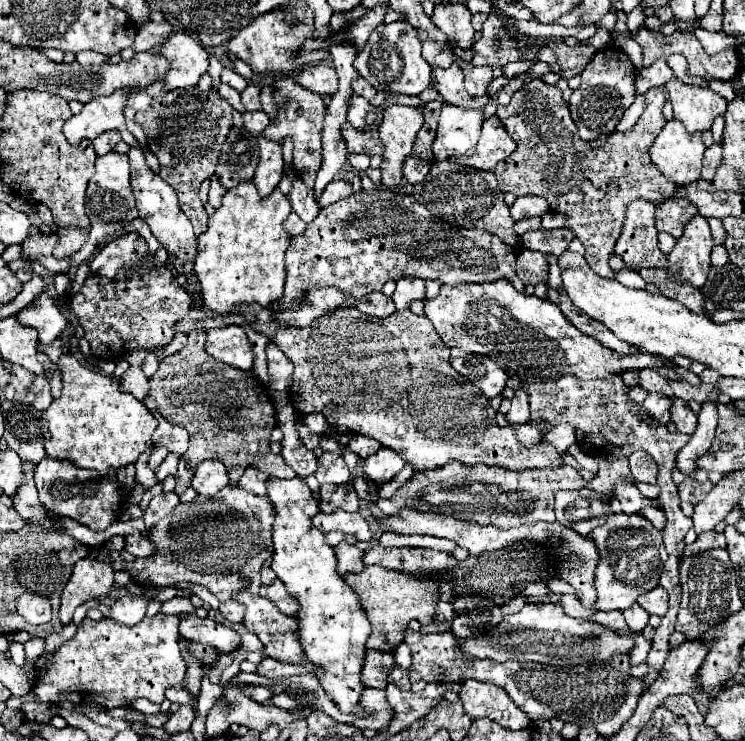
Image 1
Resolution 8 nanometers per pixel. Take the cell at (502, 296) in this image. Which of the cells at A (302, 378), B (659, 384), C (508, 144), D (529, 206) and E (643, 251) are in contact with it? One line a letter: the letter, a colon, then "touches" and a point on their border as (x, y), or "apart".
A: touches (437, 332)
B: touches (656, 370)
C: apart
D: apart
E: apart

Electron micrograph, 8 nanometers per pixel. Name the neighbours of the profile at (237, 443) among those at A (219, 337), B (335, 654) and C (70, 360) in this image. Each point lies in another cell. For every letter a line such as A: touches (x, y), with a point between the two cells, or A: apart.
A: touches (218, 359)
B: touches (282, 478)
C: touches (146, 407)

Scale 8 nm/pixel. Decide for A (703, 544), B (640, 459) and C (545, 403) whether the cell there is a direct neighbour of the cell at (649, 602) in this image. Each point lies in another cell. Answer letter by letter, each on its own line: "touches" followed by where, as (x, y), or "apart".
A: apart
B: apart
C: touches (668, 597)

